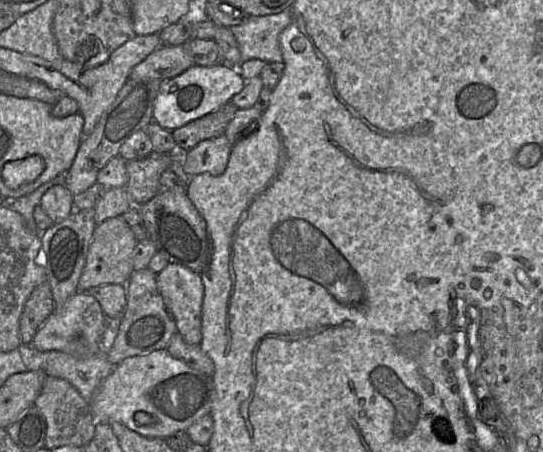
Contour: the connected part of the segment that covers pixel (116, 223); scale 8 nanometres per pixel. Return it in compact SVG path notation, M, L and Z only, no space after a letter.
M117 216L98 224L93 232L86 263L78 282L78 291L86 292L91 287L106 284L126 285L133 269L133 251L137 240L124 217Z

